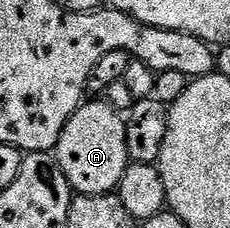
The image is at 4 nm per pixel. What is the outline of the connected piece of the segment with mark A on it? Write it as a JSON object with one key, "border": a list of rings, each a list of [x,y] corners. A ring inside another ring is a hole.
{"border":[[[104,99],[90,100],[79,105],[68,119],[58,140],[56,156],[60,171],[64,171],[75,194],[104,195],[117,190],[126,166],[131,164],[126,142],[126,117]]]}

